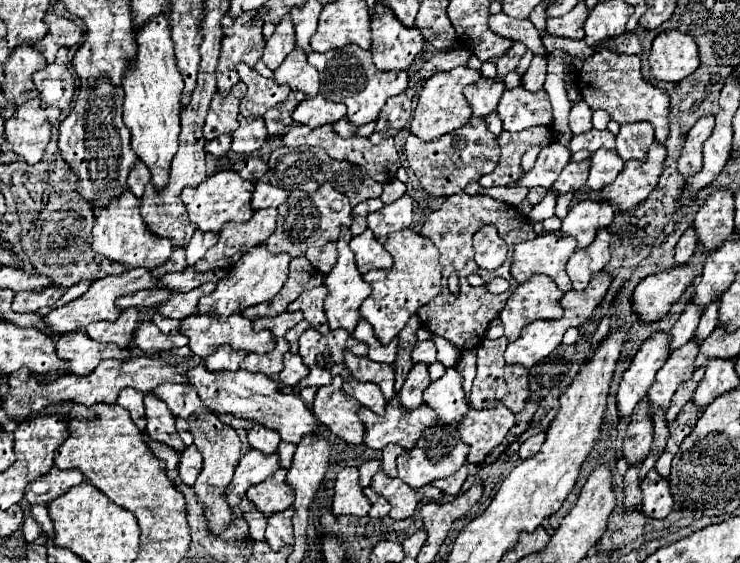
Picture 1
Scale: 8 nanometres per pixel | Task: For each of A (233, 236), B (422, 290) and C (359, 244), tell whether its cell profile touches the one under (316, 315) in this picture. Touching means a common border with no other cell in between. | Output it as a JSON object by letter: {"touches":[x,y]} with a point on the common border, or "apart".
{"A":"apart","B":"apart","C":"apart"}

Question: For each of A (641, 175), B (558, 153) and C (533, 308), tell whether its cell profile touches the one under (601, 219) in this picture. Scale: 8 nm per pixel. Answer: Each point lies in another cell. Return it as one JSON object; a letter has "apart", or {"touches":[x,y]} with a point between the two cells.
{"A":{"touches":[611,204]},"B":"apart","C":"apart"}

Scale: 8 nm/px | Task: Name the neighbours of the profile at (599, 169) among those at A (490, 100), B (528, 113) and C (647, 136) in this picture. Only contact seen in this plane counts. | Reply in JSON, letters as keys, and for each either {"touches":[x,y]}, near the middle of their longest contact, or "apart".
{"A":"apart","B":"apart","C":{"touches":[619,155]}}

